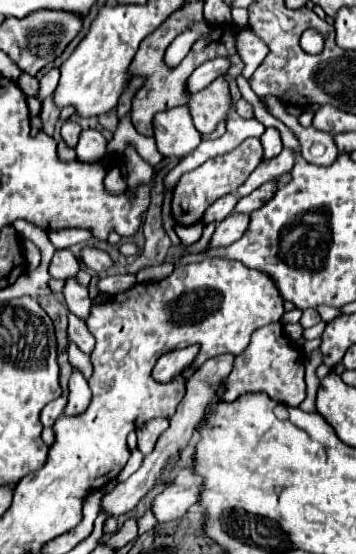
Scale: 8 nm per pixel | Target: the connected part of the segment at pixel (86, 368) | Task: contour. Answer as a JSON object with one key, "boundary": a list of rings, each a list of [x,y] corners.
{"boundary":[[[70,343],[70,347],[68,347],[68,353],[70,353],[70,363],[72,363],[72,367],[76,367],[86,379],[90,379],[90,375],[92,375],[92,363],[90,363],[90,355],[86,355],[86,353],[82,353],[74,343]]]}

